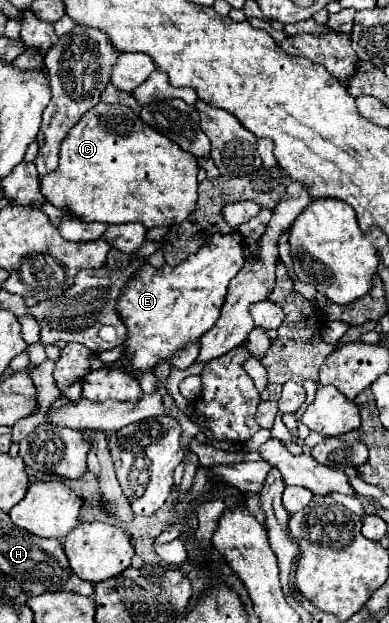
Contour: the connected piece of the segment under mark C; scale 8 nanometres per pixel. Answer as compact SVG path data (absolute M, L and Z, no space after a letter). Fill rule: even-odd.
M98 103L82 115L82 119L68 131L66 137L66 165L62 167L62 147L58 169L46 173L40 179L40 193L44 199L62 199L66 195L66 211L80 221L100 223L142 223L144 227L162 227L184 221L196 205L196 181L198 163L196 157L180 149L168 137L156 133L146 125L138 111L126 105Z

